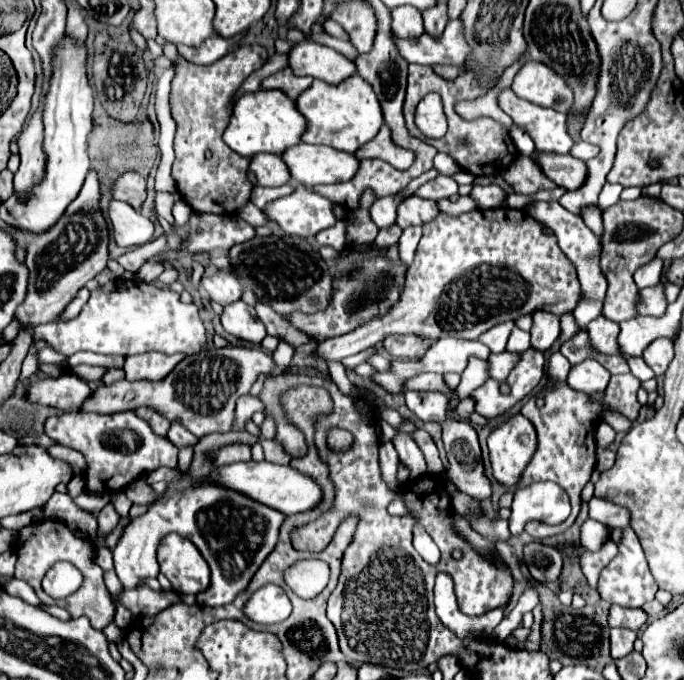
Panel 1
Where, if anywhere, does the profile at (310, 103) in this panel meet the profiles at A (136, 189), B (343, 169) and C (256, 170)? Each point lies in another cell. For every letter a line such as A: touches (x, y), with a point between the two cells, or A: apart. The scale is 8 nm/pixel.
A: apart
B: touches (327, 146)
C: apart

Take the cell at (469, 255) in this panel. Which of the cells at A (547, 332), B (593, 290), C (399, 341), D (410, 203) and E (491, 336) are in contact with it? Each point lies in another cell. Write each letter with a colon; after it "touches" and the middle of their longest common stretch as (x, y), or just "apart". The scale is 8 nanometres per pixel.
A: touches (547, 312)
B: touches (574, 267)
C: touches (408, 334)
D: touches (430, 220)
E: touches (494, 326)

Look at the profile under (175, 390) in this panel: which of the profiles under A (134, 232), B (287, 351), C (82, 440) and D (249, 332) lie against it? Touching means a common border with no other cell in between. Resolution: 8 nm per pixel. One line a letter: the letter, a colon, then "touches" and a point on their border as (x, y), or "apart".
A: apart
B: touches (274, 361)
C: touches (105, 413)
D: touches (250, 345)

